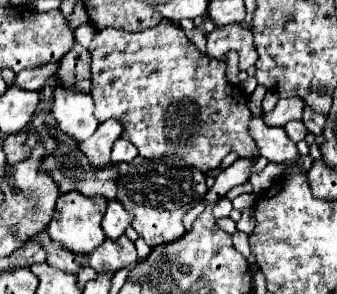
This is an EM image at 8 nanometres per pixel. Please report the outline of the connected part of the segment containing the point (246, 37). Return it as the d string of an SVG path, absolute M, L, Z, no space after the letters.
M233 23L215 29L207 35L207 53L209 57L217 57L221 61L227 59L229 51L237 51L239 69L249 69L255 65L255 49L253 49L253 29L245 23Z

